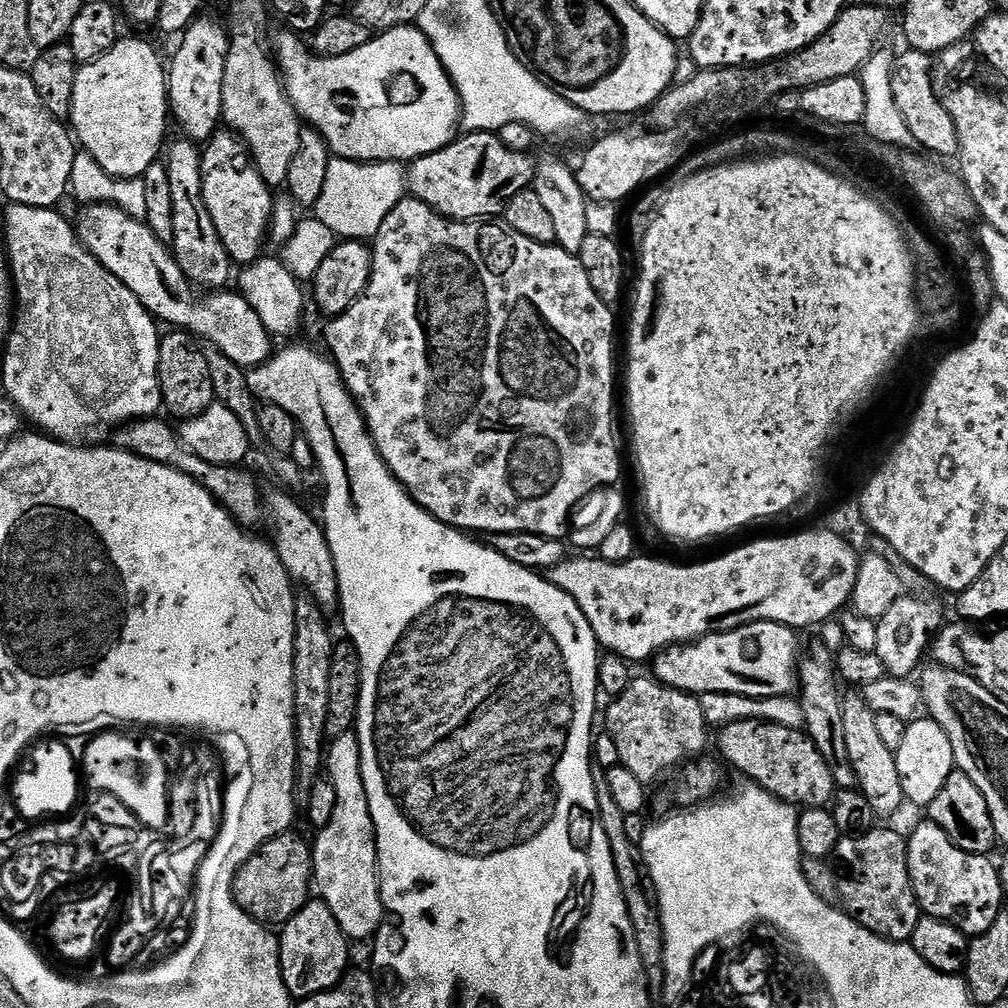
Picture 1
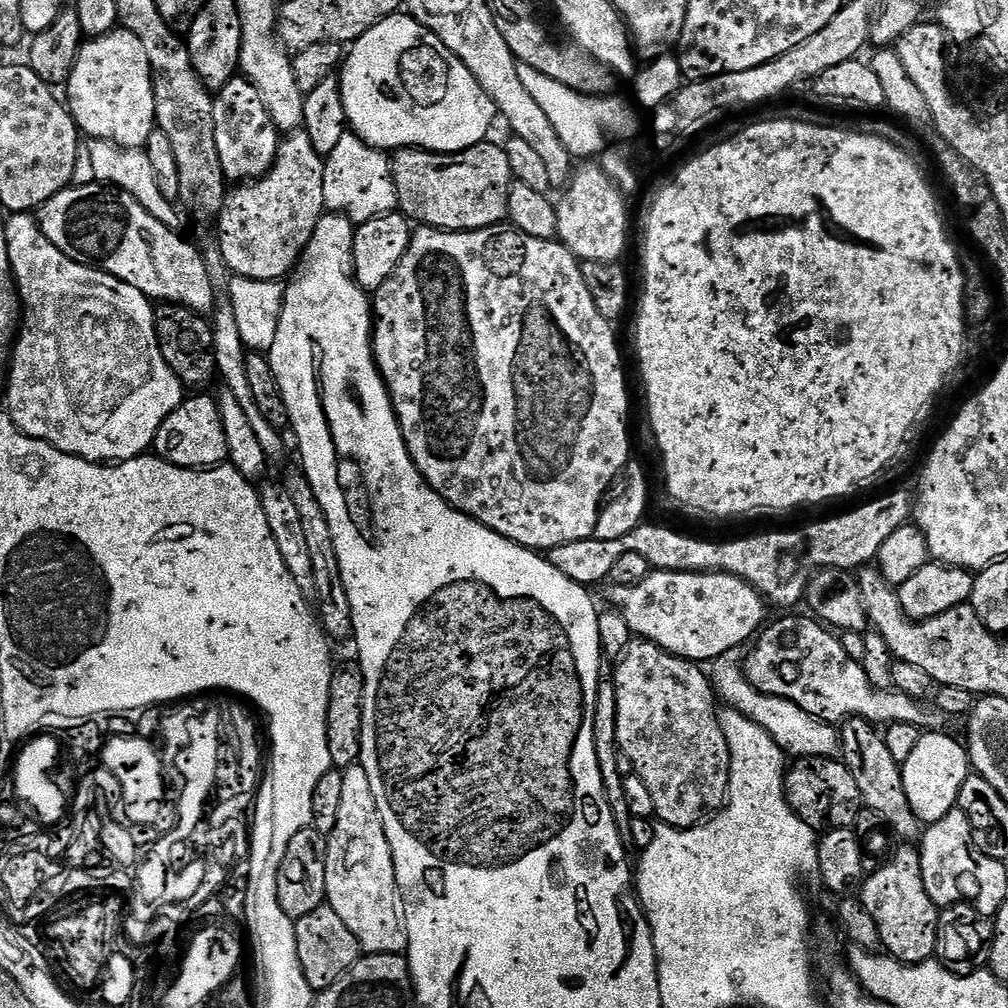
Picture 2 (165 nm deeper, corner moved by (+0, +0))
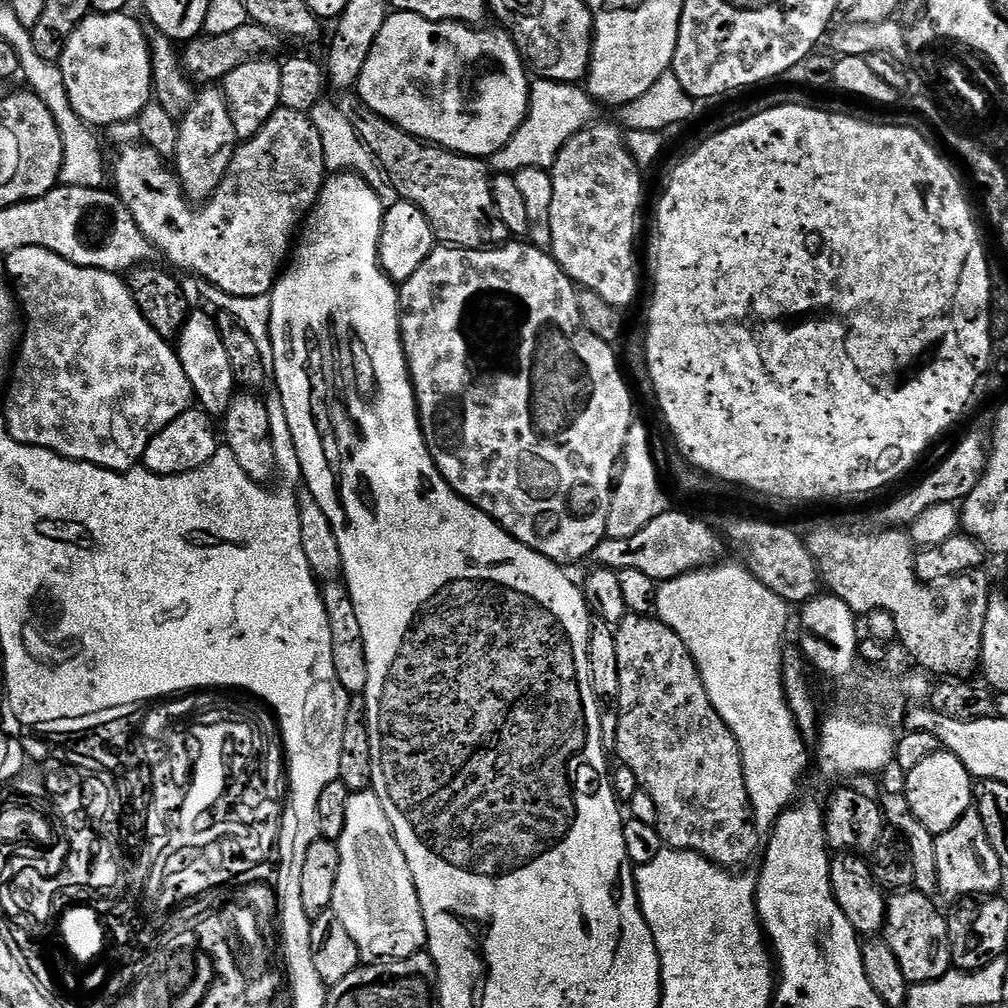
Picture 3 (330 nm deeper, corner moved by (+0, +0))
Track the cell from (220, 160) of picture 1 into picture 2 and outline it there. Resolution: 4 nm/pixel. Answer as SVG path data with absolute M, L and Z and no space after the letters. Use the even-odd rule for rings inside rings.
M234 78L214 99L214 142L218 142L218 162L222 162L225 181L239 186L260 179L272 169L282 143L282 133L270 118L262 94L249 80Z

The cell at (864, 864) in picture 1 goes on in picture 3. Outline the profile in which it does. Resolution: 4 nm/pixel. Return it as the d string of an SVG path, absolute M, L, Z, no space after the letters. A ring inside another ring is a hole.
M915 890L889 895L886 900L883 939L897 959L909 985L925 984L942 978L952 968L948 916L936 909L937 901Z

